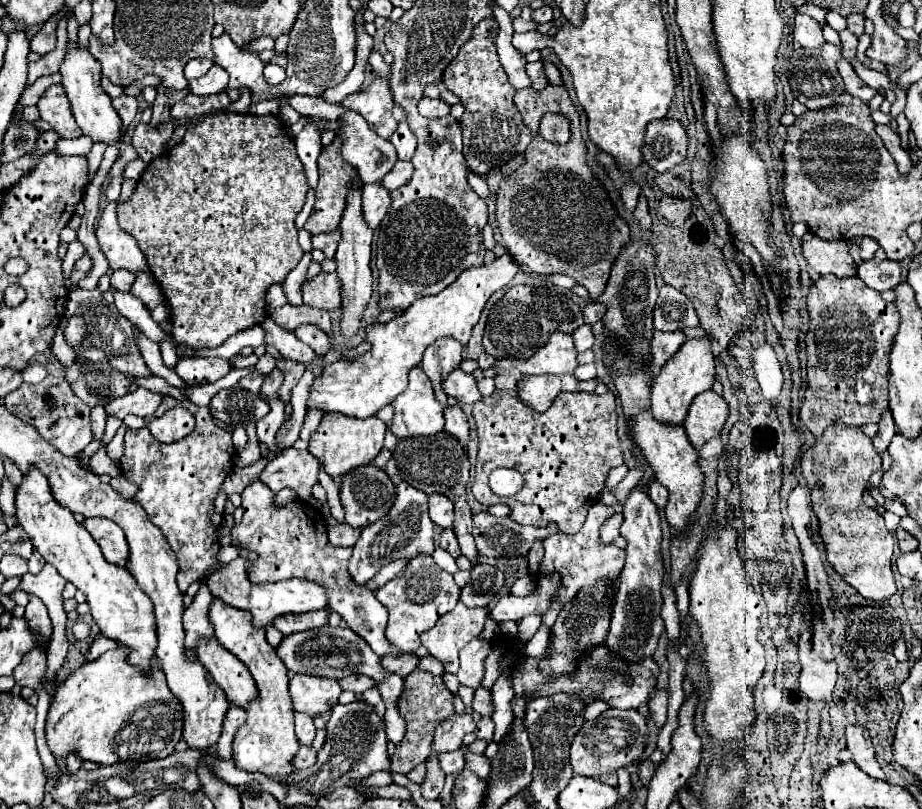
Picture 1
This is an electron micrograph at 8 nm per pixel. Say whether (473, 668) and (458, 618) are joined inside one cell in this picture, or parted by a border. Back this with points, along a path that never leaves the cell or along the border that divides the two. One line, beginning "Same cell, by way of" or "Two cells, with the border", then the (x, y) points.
Two cells, with the border (457, 675), (460, 668), (459, 654), (461, 650), (475, 638), (479, 637)

